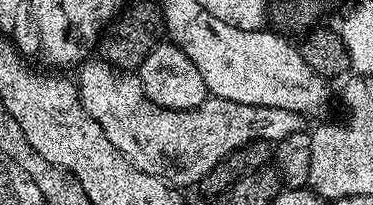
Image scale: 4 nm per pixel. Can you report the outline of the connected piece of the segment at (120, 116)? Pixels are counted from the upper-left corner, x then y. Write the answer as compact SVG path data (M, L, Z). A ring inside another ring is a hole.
M88 58L79 65L78 71L80 73L74 76L74 83L78 89L78 95L80 98L80 105L88 111L90 118L94 118L94 122L98 122L98 126L102 126L104 131L104 137L113 144L114 147L119 150L124 157L126 157L133 166L138 170L142 170L146 174L150 174L154 178L159 180L165 180L166 183L173 186L184 186L180 184L196 184L199 185L206 178L206 174L210 174L210 170L214 170L214 166L218 166L218 162L222 162L222 158L226 158L236 148L246 146L250 142L255 140L267 140L269 142L275 142L282 138L290 138L290 134L301 131L302 117L294 110L279 109L278 106L246 106L242 102L230 102L226 98L218 98L214 95L209 95L204 101L198 105L197 108L191 108L190 110L182 110L178 112L176 110L170 110L169 108L163 108L153 102L149 96L145 96L144 88L140 85L140 77L136 74L118 74L117 69L113 68L111 64L106 63L102 58Z

